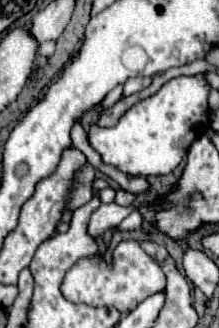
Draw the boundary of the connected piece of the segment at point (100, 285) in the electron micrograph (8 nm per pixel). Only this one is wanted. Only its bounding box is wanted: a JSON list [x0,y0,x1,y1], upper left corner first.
[61,240,165,312]

